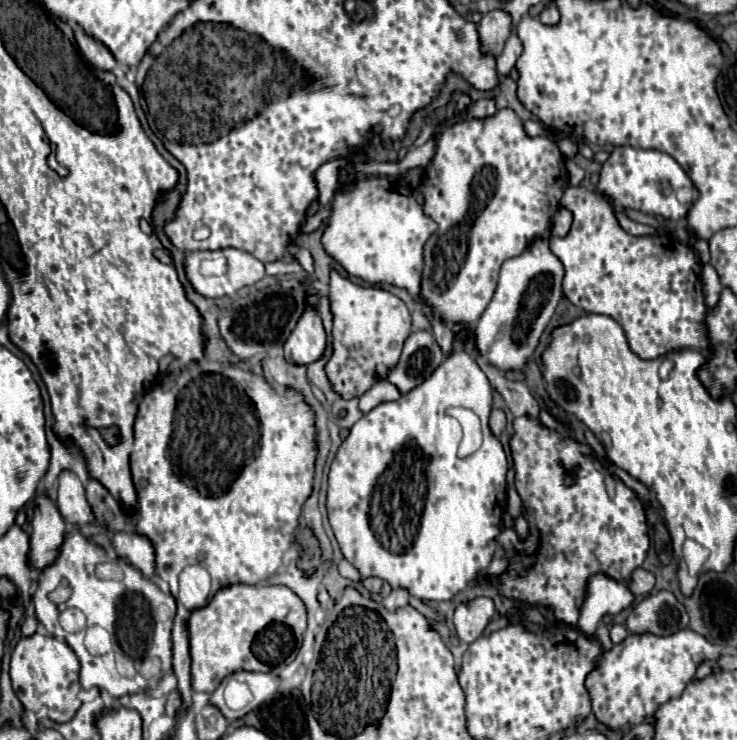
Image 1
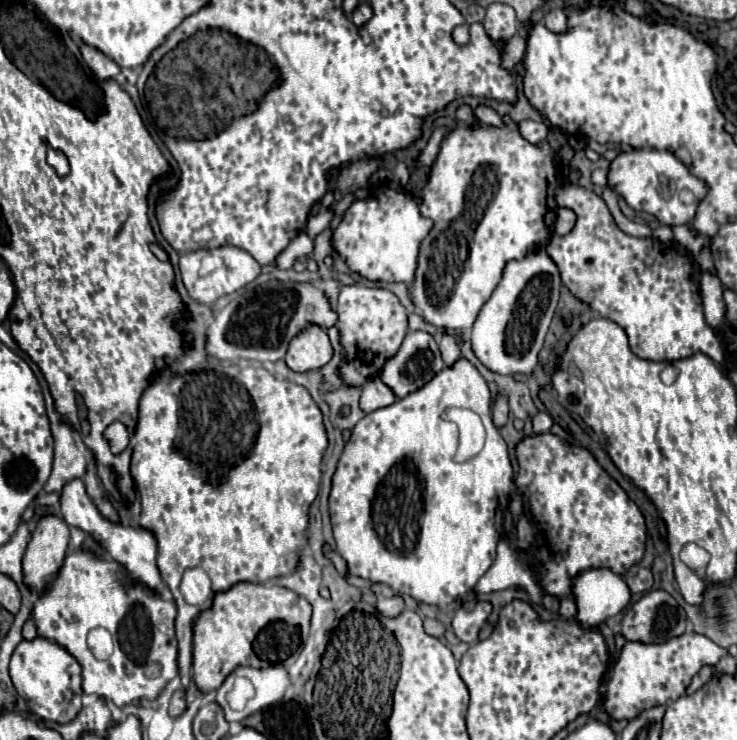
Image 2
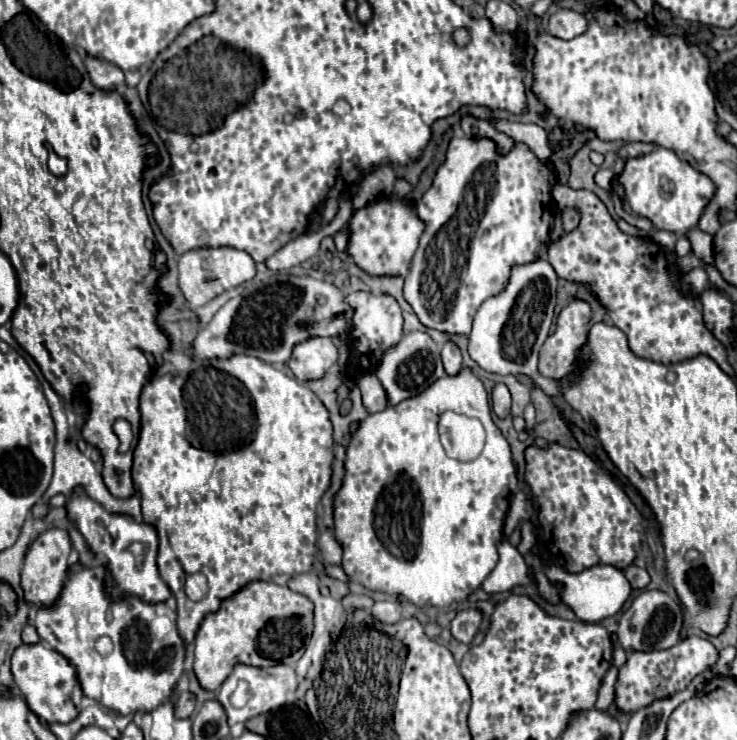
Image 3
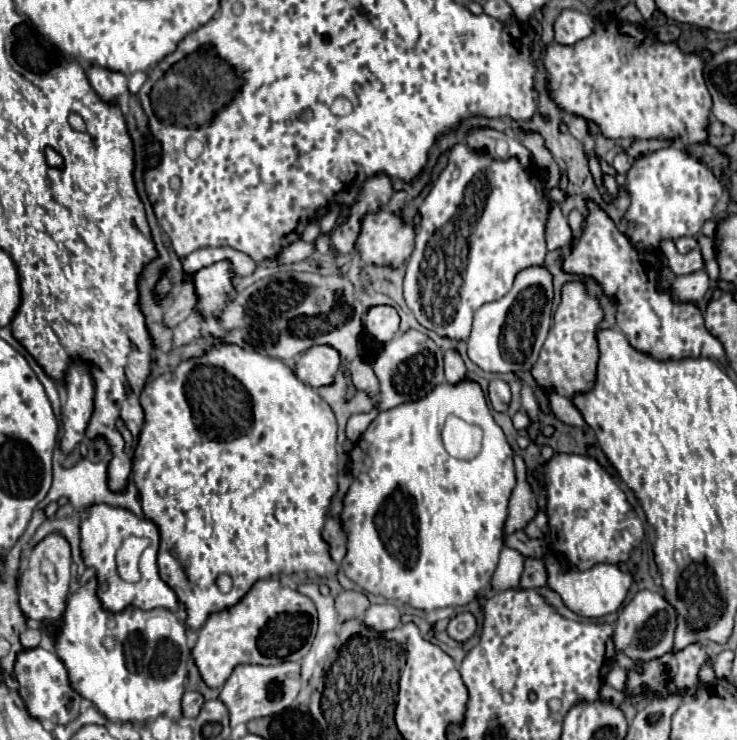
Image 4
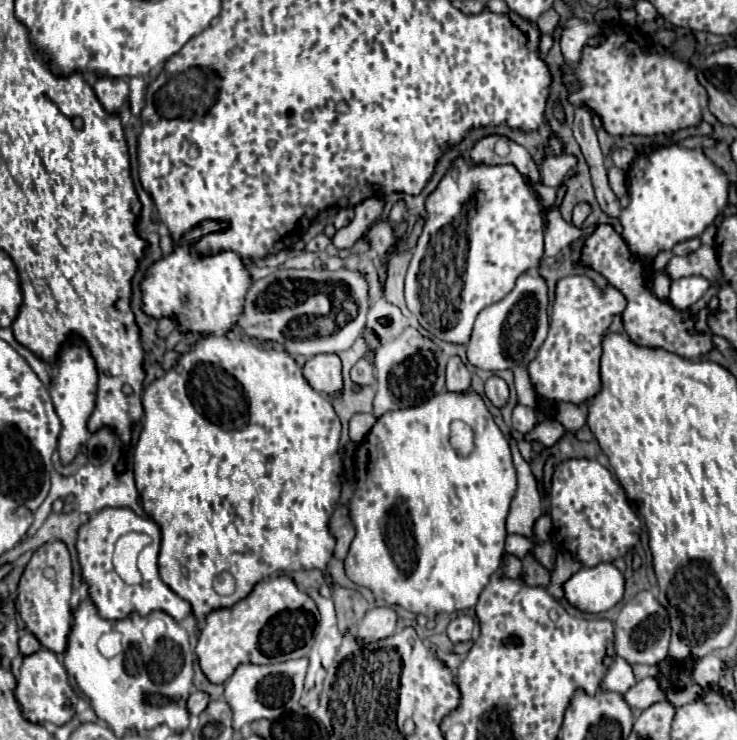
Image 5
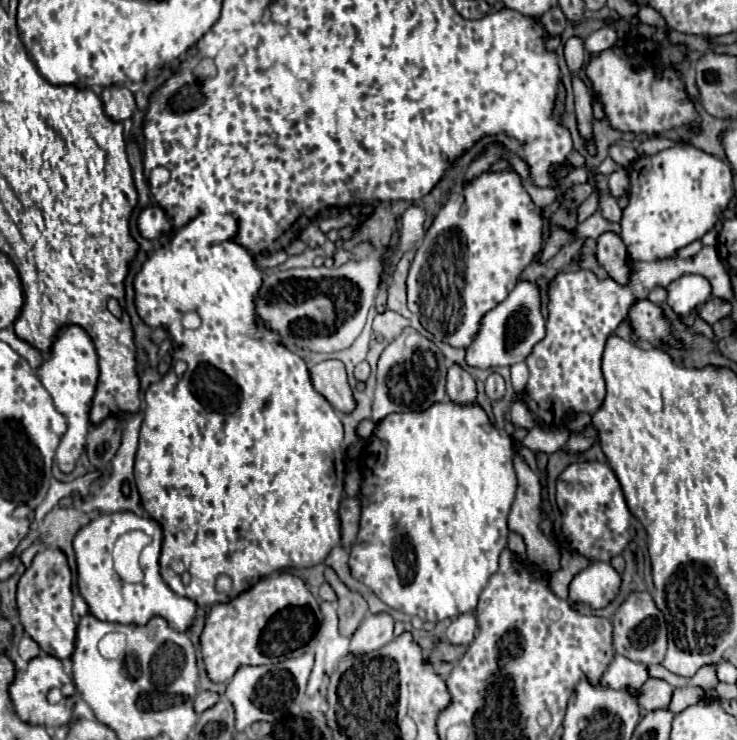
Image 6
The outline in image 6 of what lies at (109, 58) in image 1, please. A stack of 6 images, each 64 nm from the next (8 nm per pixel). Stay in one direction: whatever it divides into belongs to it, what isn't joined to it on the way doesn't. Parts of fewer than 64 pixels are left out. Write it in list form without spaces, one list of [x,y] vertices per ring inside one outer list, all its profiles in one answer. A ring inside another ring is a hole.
[[[124,86],[104,88],[104,92],[102,92],[102,102],[104,102],[104,112],[106,112],[114,122],[124,122],[124,120],[132,118],[132,114],[136,112],[134,94],[132,94],[128,88],[124,88]]]

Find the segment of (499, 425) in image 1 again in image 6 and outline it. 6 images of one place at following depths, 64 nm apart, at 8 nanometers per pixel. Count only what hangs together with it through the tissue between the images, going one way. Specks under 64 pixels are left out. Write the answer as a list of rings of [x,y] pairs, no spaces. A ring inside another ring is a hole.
[[[492,372],[488,378],[486,378],[486,394],[490,400],[498,400],[504,396],[504,378],[496,372]]]

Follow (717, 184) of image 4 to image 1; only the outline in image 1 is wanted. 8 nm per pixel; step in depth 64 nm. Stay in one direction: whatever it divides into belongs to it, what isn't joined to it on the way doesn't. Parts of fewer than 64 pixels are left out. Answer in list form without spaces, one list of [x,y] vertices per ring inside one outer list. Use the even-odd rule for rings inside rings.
[[[618,146],[610,154],[610,158],[604,162],[600,172],[600,188],[616,200],[616,208],[638,208],[644,214],[662,216],[666,220],[682,220],[688,216],[690,206],[682,204],[676,196],[680,188],[692,190],[694,198],[698,196],[698,190],[694,182],[688,178],[686,170],[666,152],[660,150],[642,150],[632,146]]]

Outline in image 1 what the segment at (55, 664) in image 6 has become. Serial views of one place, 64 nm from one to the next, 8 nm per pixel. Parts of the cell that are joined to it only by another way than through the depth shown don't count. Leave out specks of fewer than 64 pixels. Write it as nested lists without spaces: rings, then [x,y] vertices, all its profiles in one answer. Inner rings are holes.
[[[34,634],[30,638],[20,638],[16,648],[12,650],[10,660],[10,678],[12,688],[26,710],[40,712],[44,706],[48,708],[48,718],[54,722],[68,722],[74,718],[82,702],[78,700],[80,692],[80,662],[76,654],[64,644],[46,634]]]

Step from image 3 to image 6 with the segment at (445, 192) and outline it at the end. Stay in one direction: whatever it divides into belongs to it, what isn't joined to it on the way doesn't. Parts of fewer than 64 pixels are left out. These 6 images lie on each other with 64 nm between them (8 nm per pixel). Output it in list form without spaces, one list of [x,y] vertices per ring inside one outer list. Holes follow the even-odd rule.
[[[484,172],[480,178],[476,178],[472,184],[468,184],[460,194],[452,194],[448,198],[448,202],[440,208],[438,216],[434,218],[434,224],[430,226],[430,230],[426,232],[426,238],[424,242],[420,244],[418,252],[416,252],[416,258],[410,266],[410,274],[408,274],[408,308],[410,312],[414,312],[422,326],[436,338],[436,340],[442,340],[450,346],[470,346],[472,340],[478,336],[480,332],[480,326],[482,326],[482,318],[484,314],[488,314],[492,308],[496,308],[502,300],[506,300],[506,296],[514,290],[516,282],[518,282],[518,276],[520,272],[534,260],[534,256],[540,252],[540,246],[542,246],[542,214],[540,210],[534,206],[534,202],[530,200],[528,192],[522,188],[522,182],[520,182],[520,176],[516,172],[494,172],[494,174],[488,174]]]

